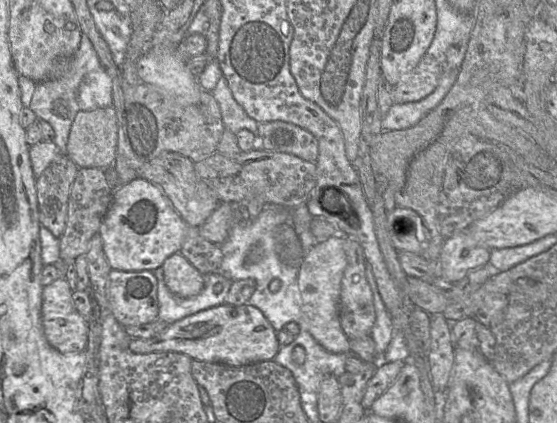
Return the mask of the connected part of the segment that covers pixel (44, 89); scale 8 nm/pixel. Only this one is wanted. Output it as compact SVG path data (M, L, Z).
M84 35L82 36L77 52L70 59L65 73L61 77L37 83L19 75L18 81L23 107L29 108L36 114L38 119L42 119L51 125L55 133L54 144L64 155L66 155L71 126L79 112L113 107L113 80L103 69L91 42Z

